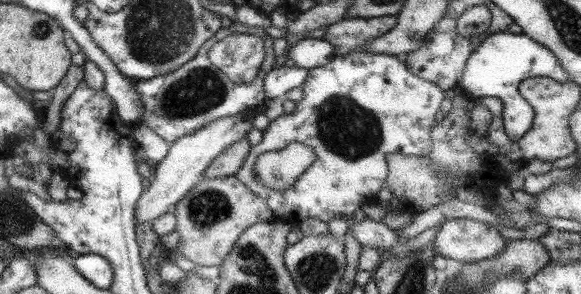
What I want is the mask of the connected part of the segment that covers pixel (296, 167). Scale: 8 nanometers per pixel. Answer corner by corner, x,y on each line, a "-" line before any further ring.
289,143
284,149
261,153
253,163
252,173
261,187
281,192
294,184
315,157
312,148

